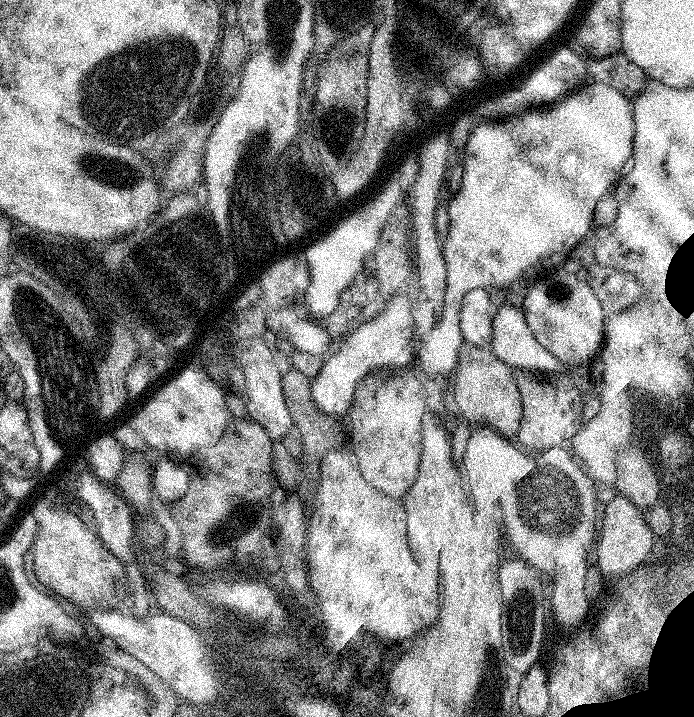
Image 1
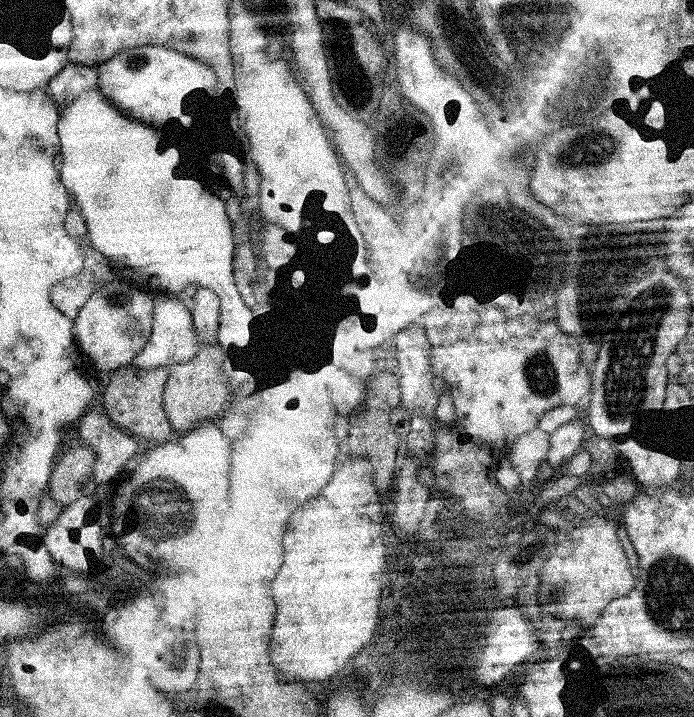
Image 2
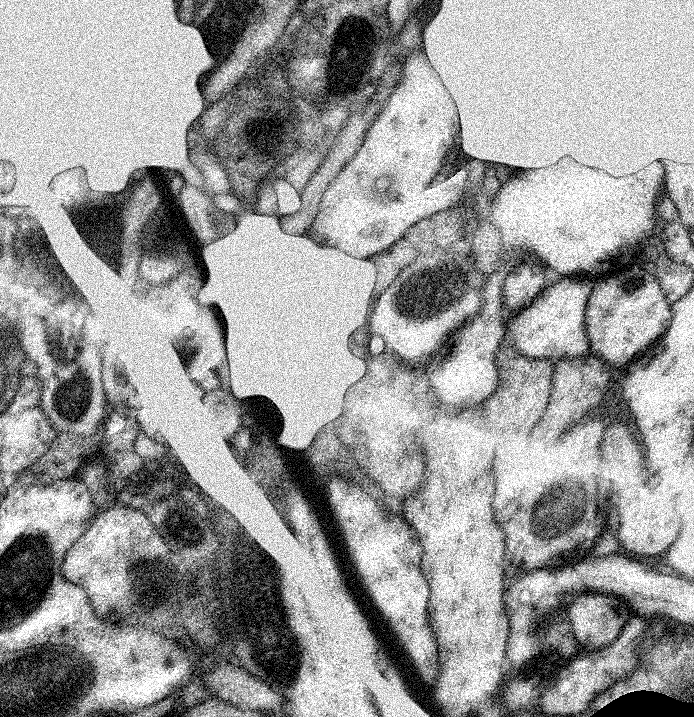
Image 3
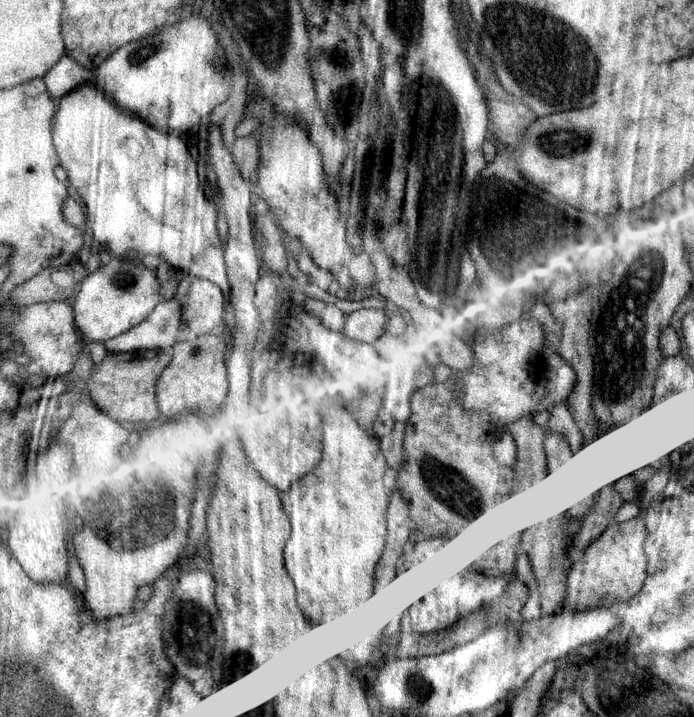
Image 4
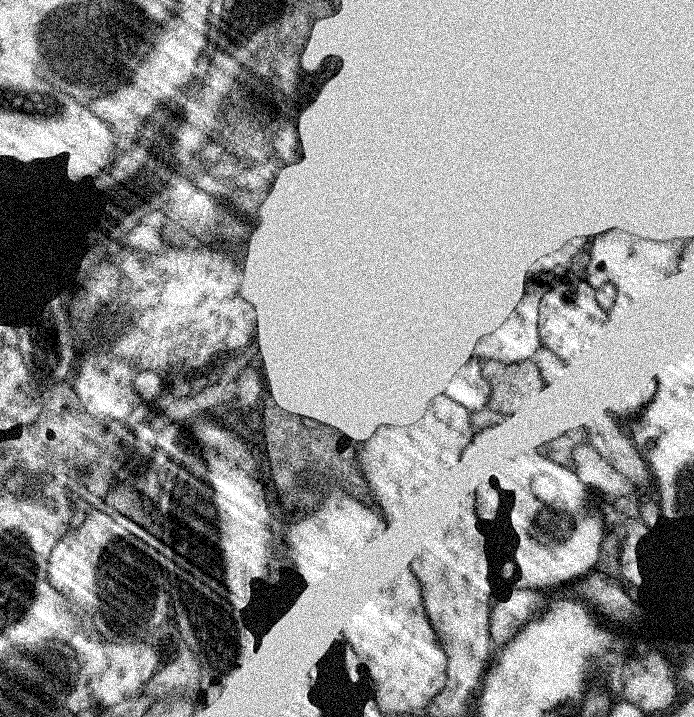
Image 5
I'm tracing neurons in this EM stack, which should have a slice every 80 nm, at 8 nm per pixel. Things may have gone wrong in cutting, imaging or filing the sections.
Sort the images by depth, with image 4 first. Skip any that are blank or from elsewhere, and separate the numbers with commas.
4, 1, 2, 3, 5

